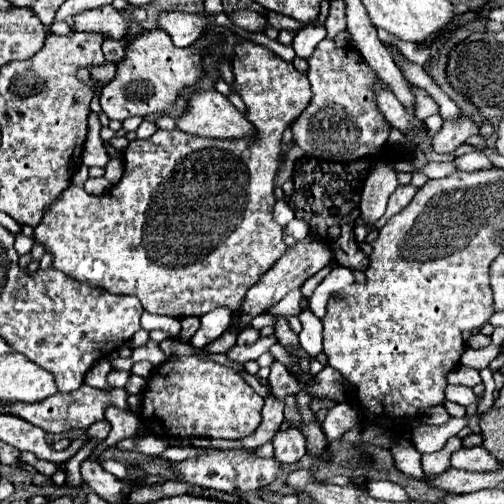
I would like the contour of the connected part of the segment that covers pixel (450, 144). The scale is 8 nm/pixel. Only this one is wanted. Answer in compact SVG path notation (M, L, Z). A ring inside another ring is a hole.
M460 114L456 120L446 120L440 128L440 132L432 138L432 146L440 154L454 152L460 144L466 142L472 134L478 134L478 126L470 116Z

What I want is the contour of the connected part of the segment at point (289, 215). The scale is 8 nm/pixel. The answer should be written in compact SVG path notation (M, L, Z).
M278 200L278 202L274 204L274 220L276 220L280 226L286 226L292 218L294 218L294 212L288 208L286 200Z

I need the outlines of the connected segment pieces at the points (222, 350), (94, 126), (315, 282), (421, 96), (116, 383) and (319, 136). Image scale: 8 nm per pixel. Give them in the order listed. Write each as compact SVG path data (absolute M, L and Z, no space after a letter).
M234 310L234 312L232 312L230 328L228 328L216 342L212 342L210 346L206 346L208 352L214 352L214 354L228 354L228 350L236 344L236 336L238 336L238 332L240 332L240 328L238 328L240 312L242 312L242 310Z
M90 112L90 120L88 120L88 138L86 138L86 146L84 146L84 154L82 154L82 164L84 166L106 166L108 164L108 154L102 146L102 138L100 138L100 120L94 112Z
M332 260L326 267L324 267L320 272L316 273L314 276L310 277L301 288L302 296L309 299L316 287L322 282L322 280L337 266L337 262Z
M410 84L410 88L412 88L412 94L414 94L414 116L418 120L426 120L430 114L438 112L438 104L434 102L434 98L426 90L422 90L414 84Z
M114 370L108 374L108 384L112 384L114 388L124 388L124 384L128 382L128 378L132 376L132 372L122 372L122 370Z
M324 38L314 54L308 58L308 72L306 72L310 84L312 84L312 98L308 108L296 118L292 124L292 134L294 142L308 152L310 156L320 156L324 160L360 160L364 156L374 156L378 154L384 144L388 142L390 126L384 118L384 114L376 108L376 88L388 88L390 86L378 78L378 74L368 66L364 56L352 46L336 46L332 38Z

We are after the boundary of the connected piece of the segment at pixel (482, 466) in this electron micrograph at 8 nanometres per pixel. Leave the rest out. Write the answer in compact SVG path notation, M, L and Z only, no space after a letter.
M460 448L450 456L450 464L454 468L462 470L474 470L474 472L490 472L498 470L502 464L486 450L486 448Z

